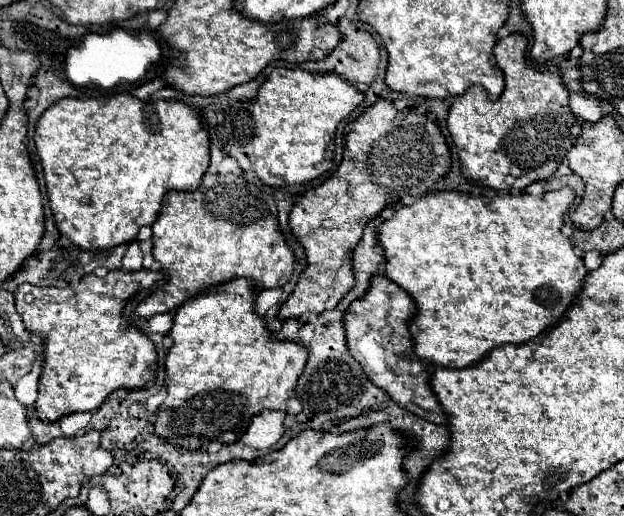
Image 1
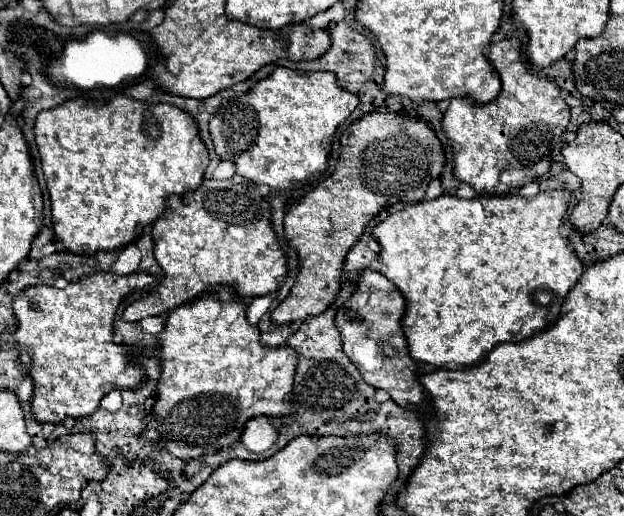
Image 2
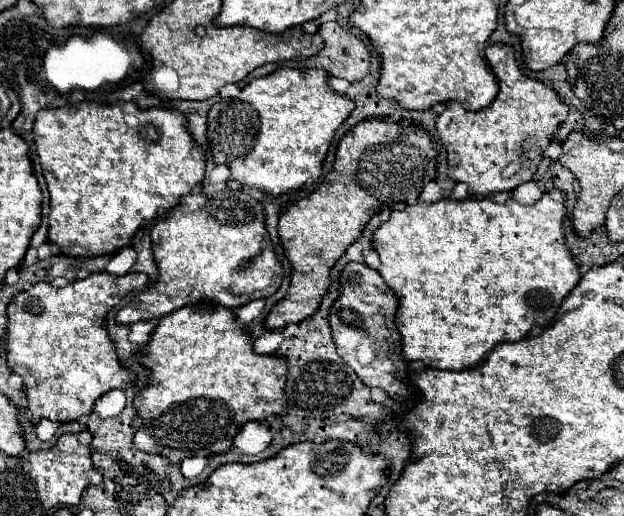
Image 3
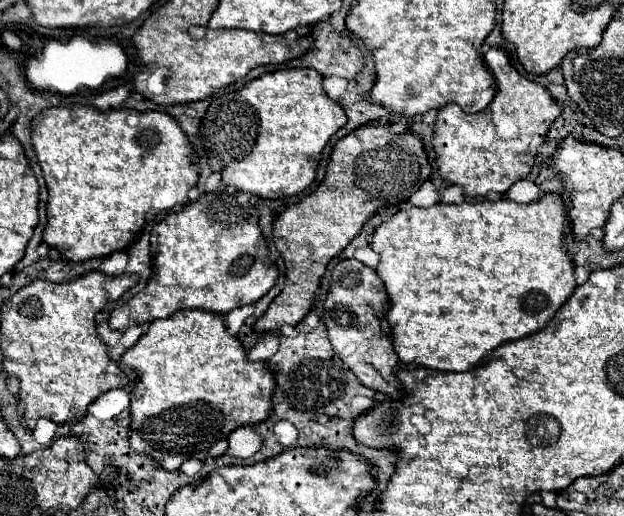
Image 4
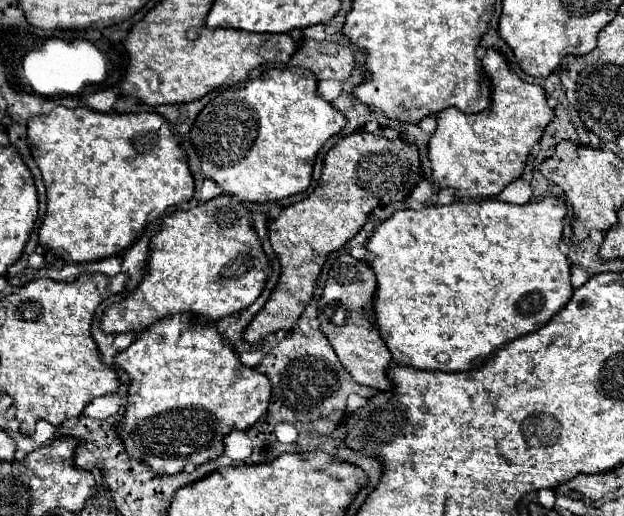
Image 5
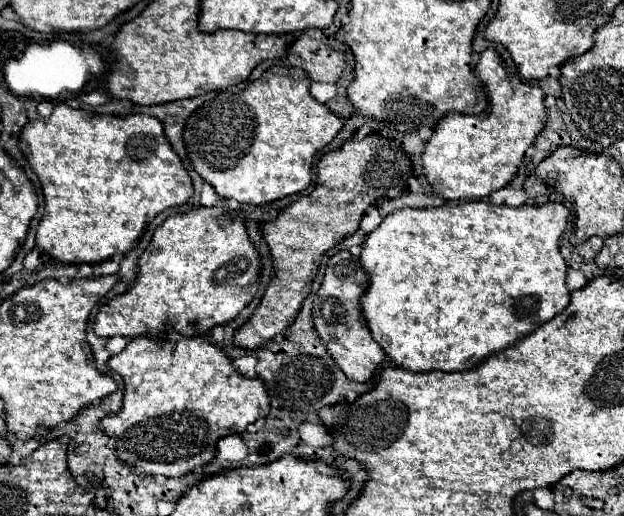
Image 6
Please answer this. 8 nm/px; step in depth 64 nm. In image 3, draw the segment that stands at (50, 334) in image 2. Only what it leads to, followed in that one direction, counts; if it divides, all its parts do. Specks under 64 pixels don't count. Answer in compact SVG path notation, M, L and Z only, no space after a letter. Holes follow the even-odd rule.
M96 272L63 288L38 282L12 298L6 332L8 366L24 380L28 410L34 424L42 418L58 424L78 420L92 412L100 396L114 388L124 390L136 380L130 370L122 368L104 320L124 294L148 282L150 278L140 272L130 272L126 276Z

